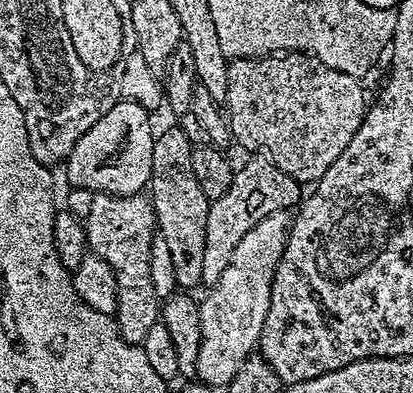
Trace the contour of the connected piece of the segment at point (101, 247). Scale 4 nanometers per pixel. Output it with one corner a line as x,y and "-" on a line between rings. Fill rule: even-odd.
144,193
98,194
91,200
91,213
83,220
89,250
106,261
114,270
117,281
115,321
123,340
140,344
151,324
159,320
159,299
151,284
153,243
157,234
157,217
153,203

